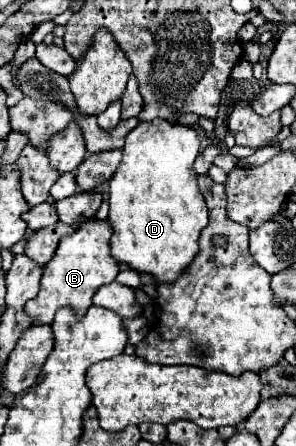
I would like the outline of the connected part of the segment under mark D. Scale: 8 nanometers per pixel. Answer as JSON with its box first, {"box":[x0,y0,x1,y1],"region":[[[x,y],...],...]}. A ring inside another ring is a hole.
{"box":[109,121,209,283],"region":[[[167,121],[139,123],[125,139],[123,161],[109,181],[109,223],[113,225],[111,255],[115,261],[129,265],[137,273],[155,277],[155,283],[175,283],[199,253],[201,229],[209,223],[207,205],[197,185],[197,171],[193,169],[195,157],[201,151],[201,141],[195,129],[173,125]]]}

